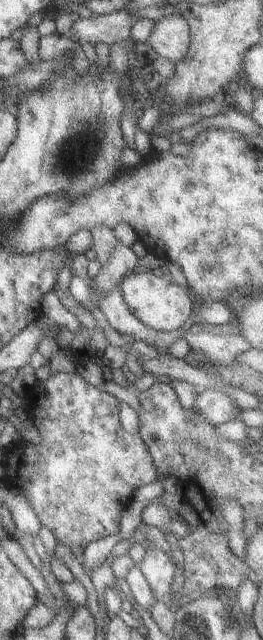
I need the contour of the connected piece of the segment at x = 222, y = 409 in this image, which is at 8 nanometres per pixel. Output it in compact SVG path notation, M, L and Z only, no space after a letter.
M204 388L198 392L193 407L201 414L203 420L220 425L230 420L241 419L243 409L238 405L225 392Z

